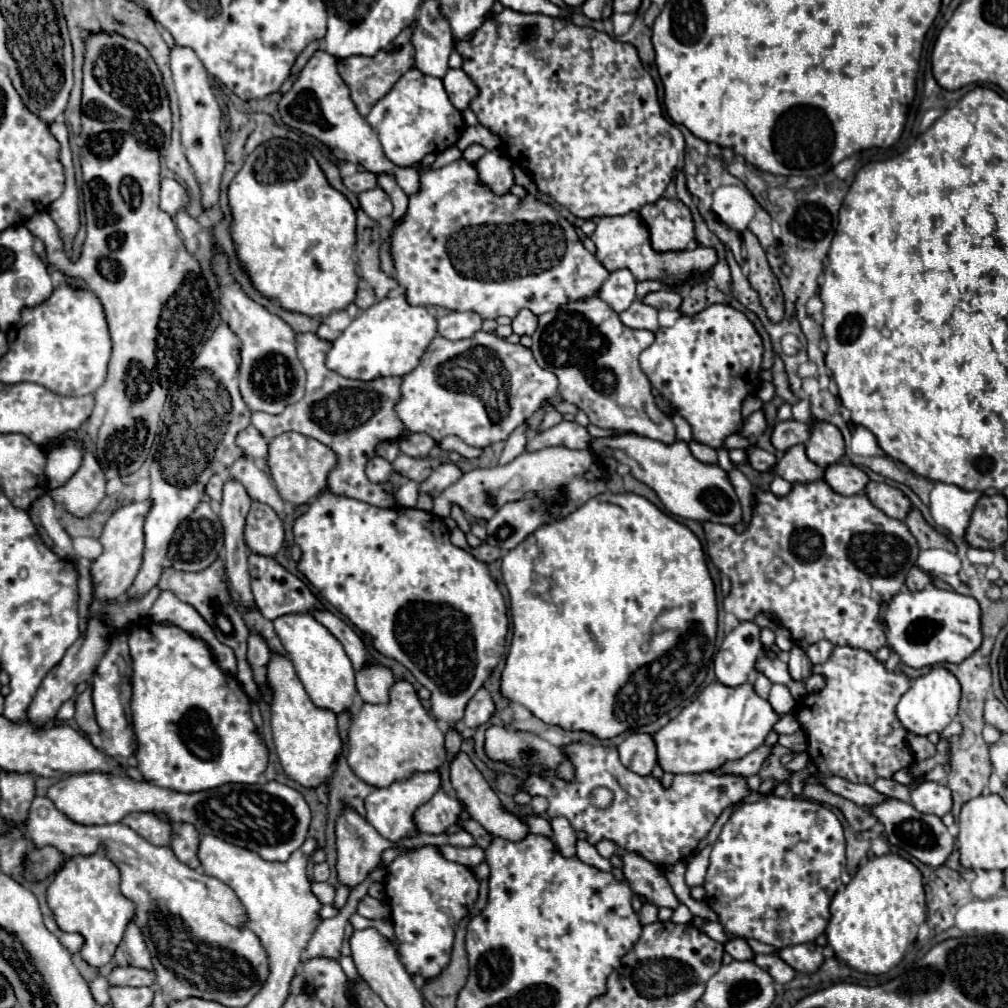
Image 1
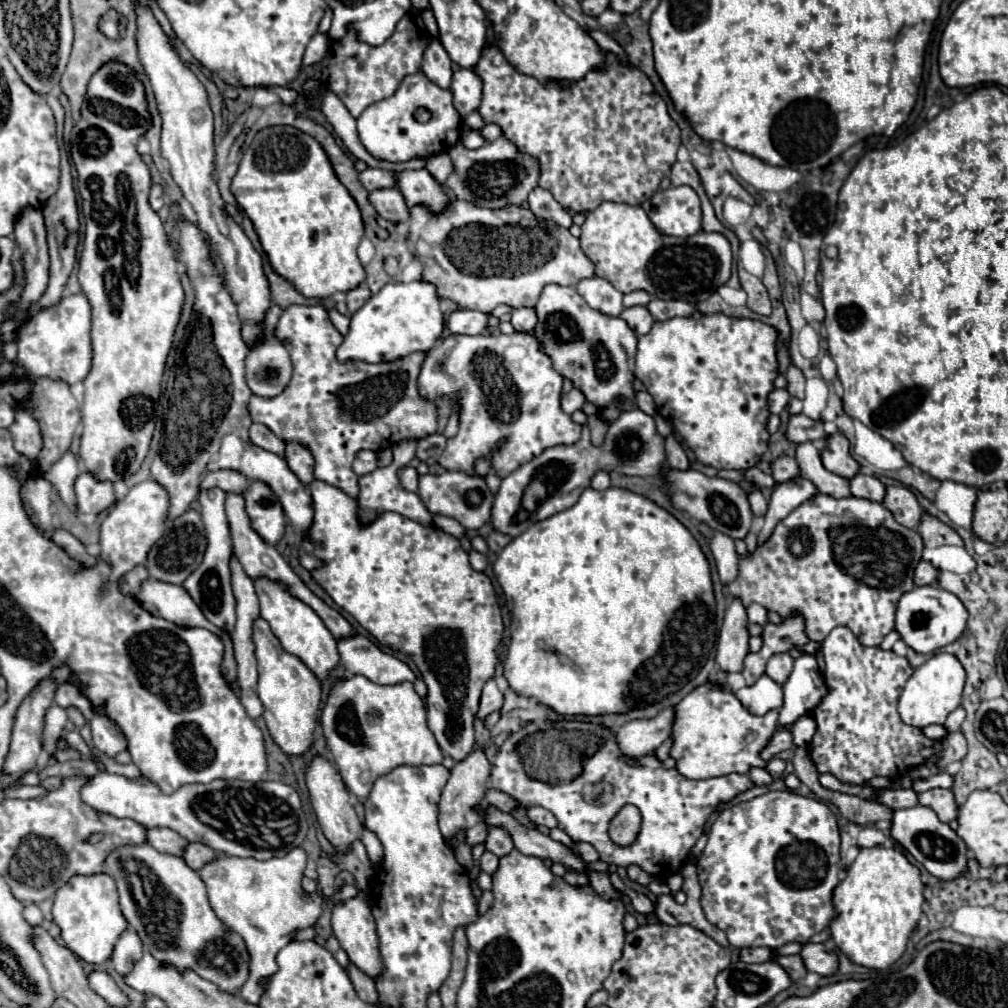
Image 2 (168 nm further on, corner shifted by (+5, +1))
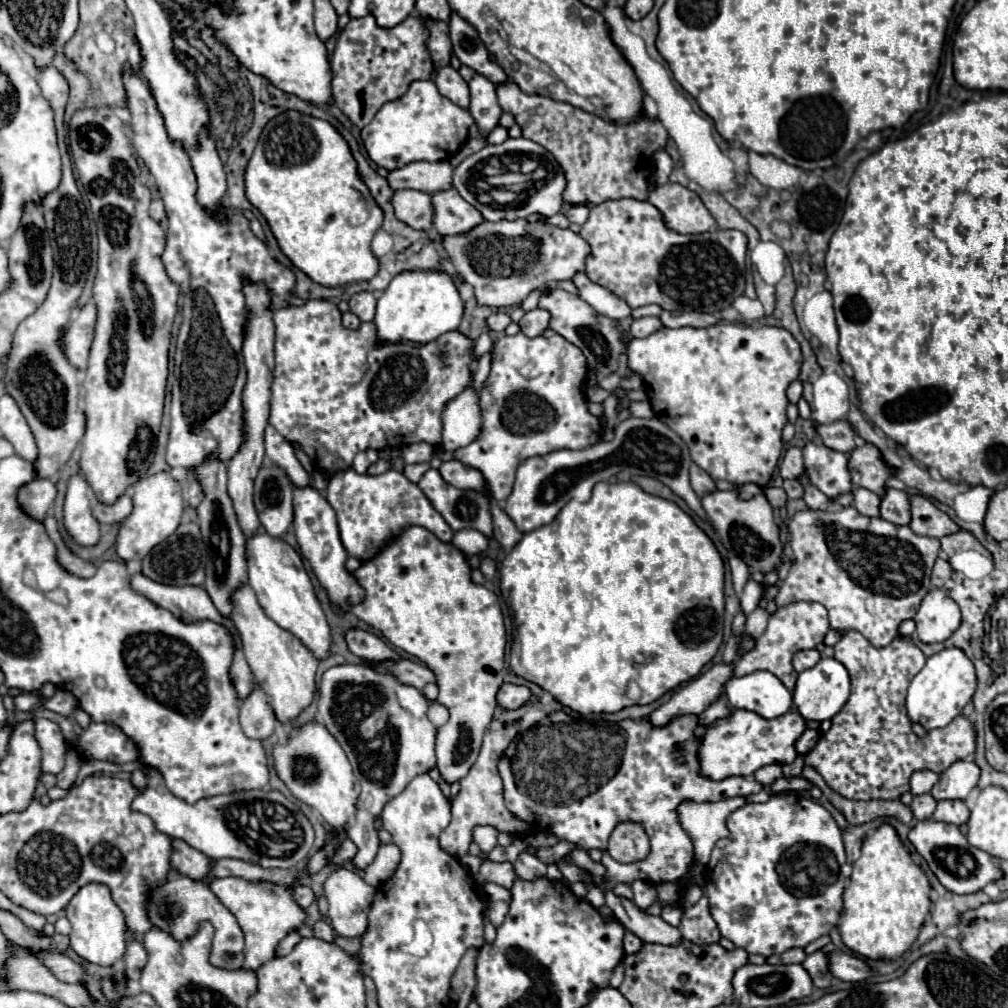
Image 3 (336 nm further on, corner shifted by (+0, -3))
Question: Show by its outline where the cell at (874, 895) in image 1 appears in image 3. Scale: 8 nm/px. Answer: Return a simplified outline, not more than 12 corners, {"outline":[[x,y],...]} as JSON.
{"outline":[[886,822],[844,890],[842,942],[868,960],[912,946],[930,882]]}

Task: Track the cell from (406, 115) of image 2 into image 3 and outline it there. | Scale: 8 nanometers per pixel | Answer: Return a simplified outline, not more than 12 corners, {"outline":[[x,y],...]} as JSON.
{"outline":[[432,80],[410,84],[362,128],[370,160],[396,170],[448,160],[472,116]]}

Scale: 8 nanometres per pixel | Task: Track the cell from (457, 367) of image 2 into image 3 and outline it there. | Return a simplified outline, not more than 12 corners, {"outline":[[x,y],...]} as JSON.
{"outline":[[560,334],[494,344],[482,434],[454,458],[504,502],[530,456],[602,436],[586,356]]}

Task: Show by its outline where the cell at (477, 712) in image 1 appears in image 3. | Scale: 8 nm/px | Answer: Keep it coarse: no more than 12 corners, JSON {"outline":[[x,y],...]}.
{"outline":[[502,684],[498,704],[514,710],[530,700],[528,686]]}

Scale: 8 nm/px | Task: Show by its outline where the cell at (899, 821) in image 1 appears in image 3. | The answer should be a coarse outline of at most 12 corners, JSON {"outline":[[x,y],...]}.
{"outline":[[918,822],[908,838],[940,884],[978,892],[1004,872],[946,822]]}

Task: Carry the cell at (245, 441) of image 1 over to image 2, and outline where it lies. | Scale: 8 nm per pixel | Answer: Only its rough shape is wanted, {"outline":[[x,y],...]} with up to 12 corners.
{"outline":[[251,424],[249,438],[255,446],[283,454],[285,444],[267,430]]}

